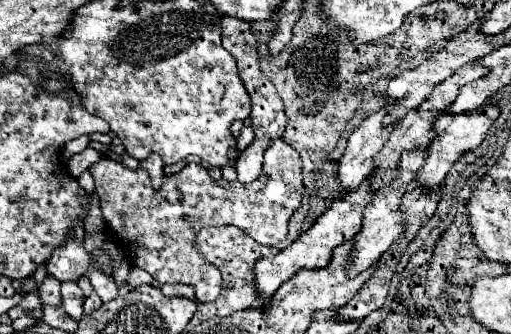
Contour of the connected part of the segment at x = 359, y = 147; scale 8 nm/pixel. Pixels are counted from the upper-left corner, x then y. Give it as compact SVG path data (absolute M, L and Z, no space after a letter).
M387 109L373 113L371 117L363 119L363 123L353 131L353 135L347 141L347 147L337 163L337 179L339 185L347 191L355 191L363 179L373 169L373 157L379 153L379 149L385 145L393 131L393 125L383 129L381 121L387 115Z

